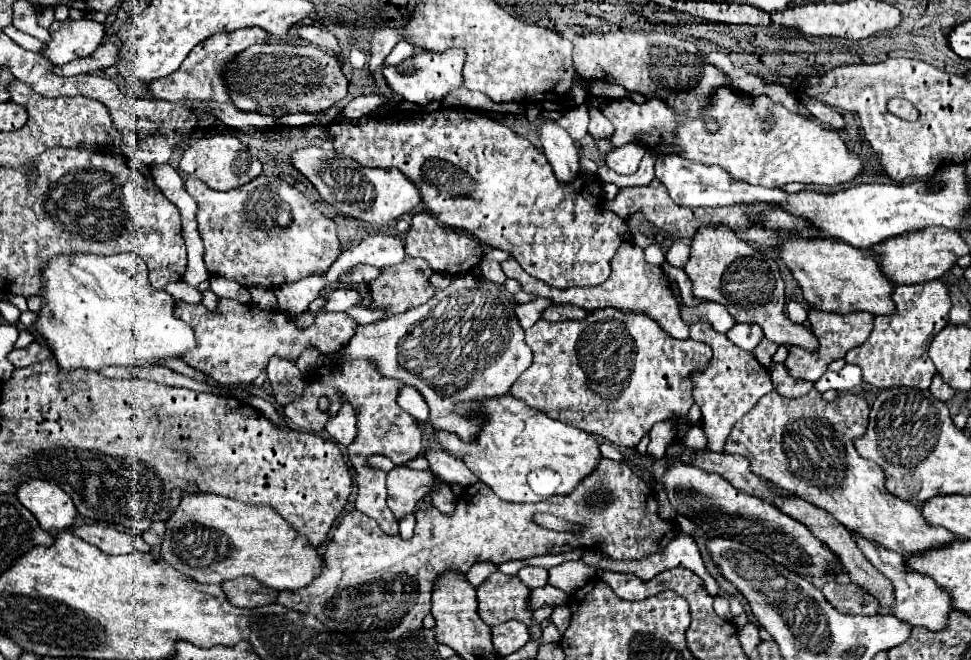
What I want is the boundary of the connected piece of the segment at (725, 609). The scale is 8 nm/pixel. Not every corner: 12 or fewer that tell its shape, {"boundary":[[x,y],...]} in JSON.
{"boundary":[[715,596],[713,608],[724,620],[732,621],[729,602]]}

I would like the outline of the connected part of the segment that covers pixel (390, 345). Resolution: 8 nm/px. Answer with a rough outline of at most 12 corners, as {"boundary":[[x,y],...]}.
{"boundary":[[458,274],[426,304],[358,324],[336,362],[414,386],[474,442],[532,350],[500,284]]}

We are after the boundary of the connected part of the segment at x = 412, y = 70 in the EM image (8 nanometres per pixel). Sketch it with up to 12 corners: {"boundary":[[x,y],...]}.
{"boundary":[[416,50],[382,66],[386,84],[424,106],[462,86],[466,54]]}

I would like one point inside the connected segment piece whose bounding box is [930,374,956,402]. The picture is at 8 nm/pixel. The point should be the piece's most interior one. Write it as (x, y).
(939, 388)

